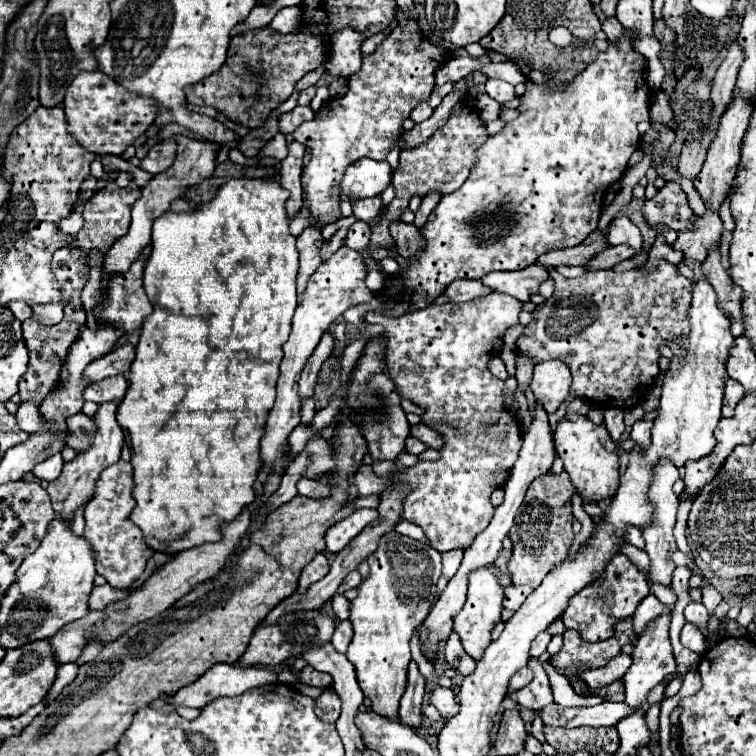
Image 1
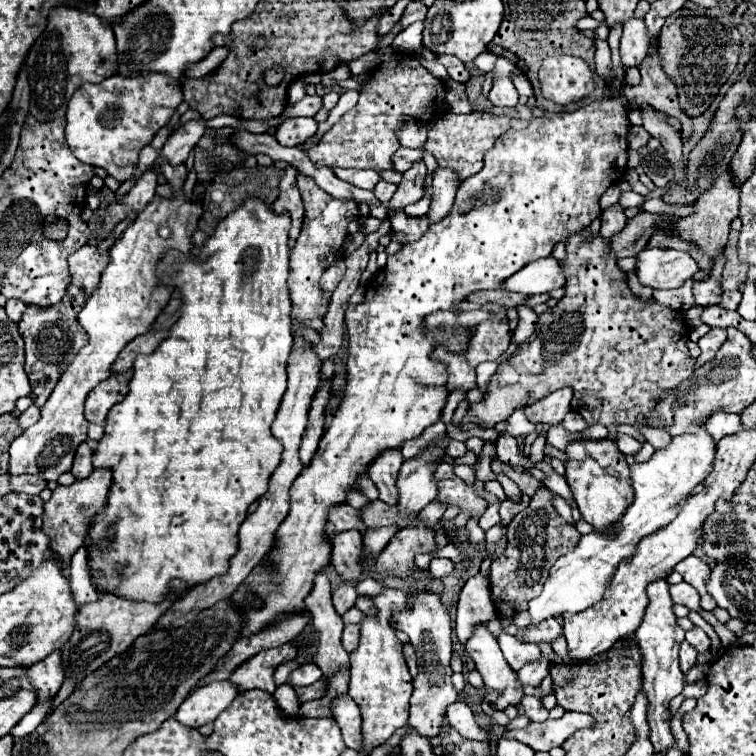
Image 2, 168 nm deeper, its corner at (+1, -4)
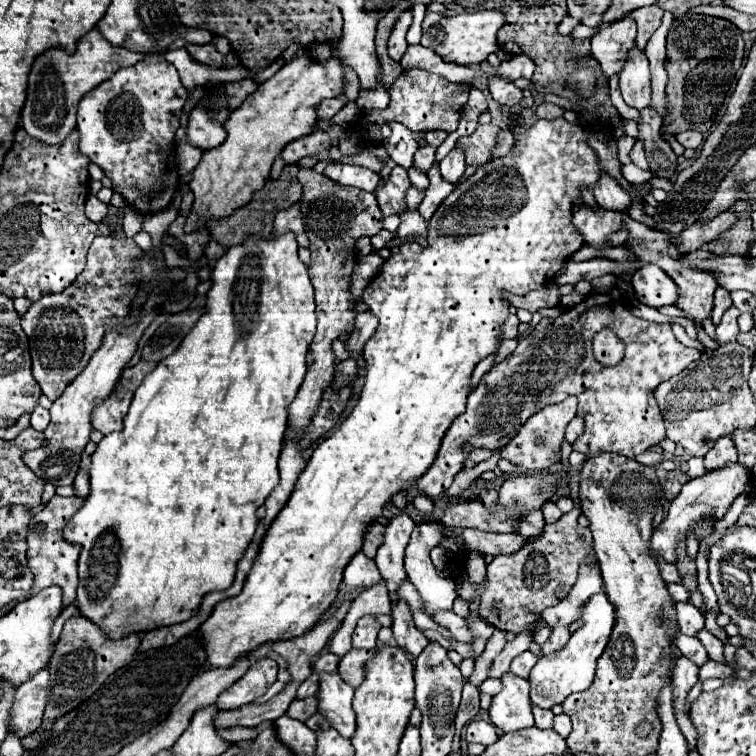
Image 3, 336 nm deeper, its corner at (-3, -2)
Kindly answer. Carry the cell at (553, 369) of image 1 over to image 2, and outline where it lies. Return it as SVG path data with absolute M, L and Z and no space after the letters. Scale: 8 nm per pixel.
M559 388L551 394L547 394L545 398L533 402L531 406L525 408L525 414L531 422L539 424L559 424L567 412L571 412L571 398L573 398L573 390L571 388Z

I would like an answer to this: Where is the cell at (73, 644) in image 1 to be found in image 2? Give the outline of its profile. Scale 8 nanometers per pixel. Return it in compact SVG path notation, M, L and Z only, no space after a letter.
M55 650L47 658L39 660L29 668L29 678L33 678L33 686L37 686L39 702L49 696L55 696L65 680L65 668L61 662L61 652Z

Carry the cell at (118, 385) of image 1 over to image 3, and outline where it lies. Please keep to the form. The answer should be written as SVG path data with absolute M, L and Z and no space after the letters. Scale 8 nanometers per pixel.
M141 360L133 368L125 368L123 376L119 380L119 386L109 398L105 398L93 412L93 428L101 434L111 434L115 430L123 428L123 418L129 412L129 404L133 400L135 390L139 388L145 374L149 374L157 362L153 360Z

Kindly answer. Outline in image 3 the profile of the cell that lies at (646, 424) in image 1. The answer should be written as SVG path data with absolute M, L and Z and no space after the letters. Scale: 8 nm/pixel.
M731 306L725 314L723 314L723 320L721 324L717 326L715 334L717 334L717 342L719 344L725 344L729 340L737 340L737 334L739 334L739 328L737 328L737 318L739 318L739 310L735 306Z

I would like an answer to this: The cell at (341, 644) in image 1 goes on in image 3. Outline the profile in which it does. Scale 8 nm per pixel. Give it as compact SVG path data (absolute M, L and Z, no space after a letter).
M363 616L357 622L355 634L353 634L353 648L375 648L377 644L377 632L379 632L381 624L375 620L375 616Z

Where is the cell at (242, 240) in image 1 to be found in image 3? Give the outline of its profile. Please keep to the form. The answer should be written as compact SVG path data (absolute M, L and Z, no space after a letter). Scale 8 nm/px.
M285 234L281 238L259 238L251 236L241 246L229 248L215 264L213 286L207 294L205 314L199 318L195 328L185 336L185 342L173 352L169 358L161 360L157 368L147 374L137 388L129 414L123 420L121 432L111 432L99 444L95 454L91 456L89 482L91 492L85 498L85 504L77 510L71 522L63 530L63 538L71 544L81 544L79 558L79 588L77 588L77 608L79 614L97 624L107 638L119 640L133 632L149 632L155 628L171 626L177 622L189 620L201 606L205 594L213 590L225 590L235 580L237 562L243 558L247 546L253 540L257 528L257 508L263 506L267 496L279 484L277 460L283 446L283 434L287 428L287 406L299 392L299 386L305 378L305 354L313 340L313 332L317 326L315 304L313 304L313 286L307 274L307 266L297 256L297 242L293 234Z

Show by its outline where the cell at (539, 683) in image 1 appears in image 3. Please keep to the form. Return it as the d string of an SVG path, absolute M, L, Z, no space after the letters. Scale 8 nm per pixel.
M533 706L533 716L535 716L537 728L553 728L553 712L551 710L543 710L543 708Z

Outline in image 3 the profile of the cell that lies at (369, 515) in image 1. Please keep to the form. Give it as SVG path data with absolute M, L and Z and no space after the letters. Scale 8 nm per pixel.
M359 552L359 556L355 556L345 568L343 582L357 588L371 588L373 584L381 582L381 574L377 572L377 564Z

